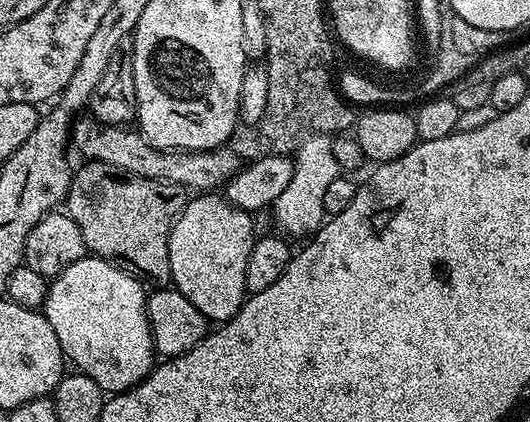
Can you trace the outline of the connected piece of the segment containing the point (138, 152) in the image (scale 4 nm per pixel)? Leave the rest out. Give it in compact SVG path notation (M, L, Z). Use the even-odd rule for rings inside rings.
M92 116L84 117L78 117L71 126L71 142L75 150L77 146L82 159L102 162L117 172L163 180L176 186L184 186L189 192L213 192L231 181L243 165L243 159L235 151L229 150L230 148L156 150L141 135L140 129L130 128L128 125L106 126Z

